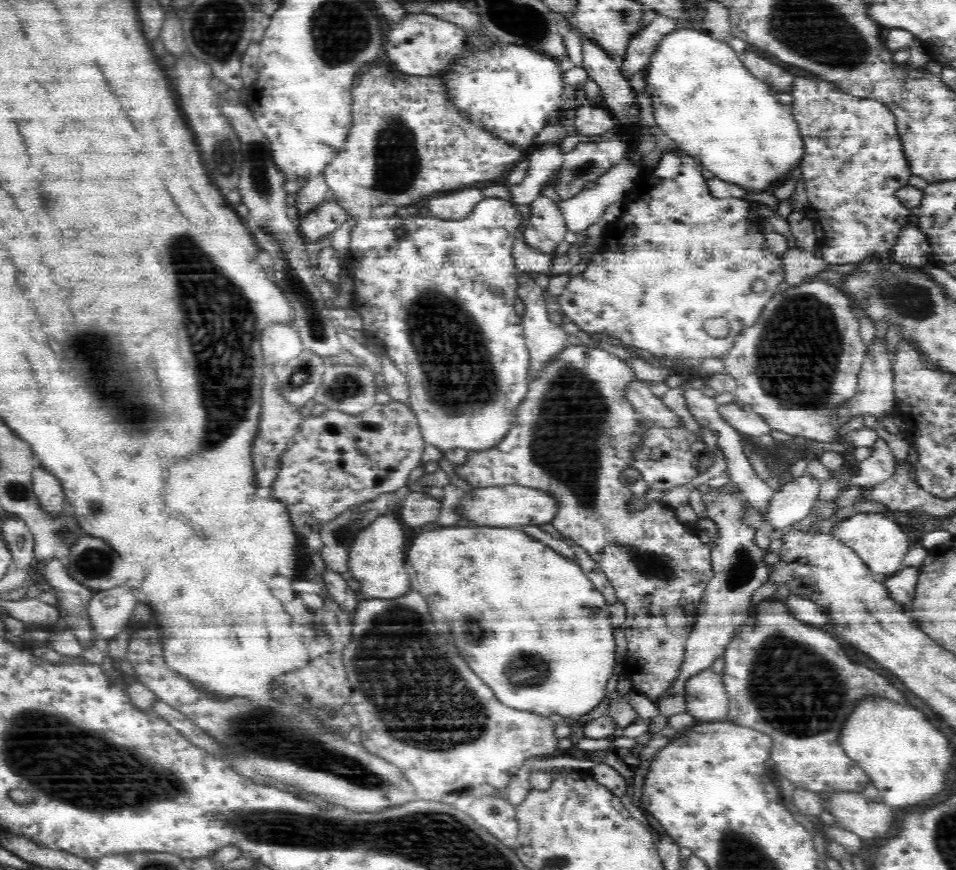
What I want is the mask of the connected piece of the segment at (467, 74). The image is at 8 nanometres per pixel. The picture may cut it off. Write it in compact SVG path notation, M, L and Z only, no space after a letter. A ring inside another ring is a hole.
M494 46L484 52L471 47L458 70L444 74L442 78L453 86L457 104L468 111L474 121L488 125L510 143L530 146L526 151L536 149L534 138L547 125L550 114L559 112L561 96L569 91L562 81L560 66L547 56L517 46Z

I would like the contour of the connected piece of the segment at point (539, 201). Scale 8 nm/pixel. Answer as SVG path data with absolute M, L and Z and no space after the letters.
M542 189L537 193L519 230L519 236L536 252L555 253L556 246L564 240L569 228L559 204L542 194Z

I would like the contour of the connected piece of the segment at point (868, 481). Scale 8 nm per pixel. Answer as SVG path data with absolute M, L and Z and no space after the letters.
M878 438L872 444L872 451L868 458L857 462L854 471L850 472L850 486L862 485L874 487L887 481L896 474L896 459L890 446L884 439Z

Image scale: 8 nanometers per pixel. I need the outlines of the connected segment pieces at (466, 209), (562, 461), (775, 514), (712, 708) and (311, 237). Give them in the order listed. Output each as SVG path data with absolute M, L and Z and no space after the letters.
M462 188L452 190L450 194L430 196L426 200L426 208L430 216L448 222L460 222L474 215L483 201L486 201L486 194L480 188Z
M580 344L564 345L553 358L546 361L542 370L538 374L531 375L527 384L527 393L520 401L520 404L514 409L514 420L508 429L508 432L498 441L494 446L483 448L480 450L467 450L466 456L461 463L451 463L452 474L458 480L464 480L466 484L470 484L474 489L485 489L490 486L498 486L505 484L517 484L522 486L533 486L549 490L550 493L558 497L561 502L561 510L551 524L562 536L566 538L574 538L574 545L581 546L589 555L595 560L595 564L606 575L610 581L612 588L618 601L620 601L626 608L626 622L622 628L622 634L626 637L628 642L628 677L632 682L632 691L644 695L650 702L655 705L661 701L662 694L666 690L673 689L674 684L679 682L681 678L681 666L685 657L685 643L688 638L688 633L692 630L696 620L697 602L702 596L702 591L706 588L706 583L711 577L710 563L709 563L709 547L701 543L700 539L692 532L688 532L685 524L678 520L674 507L664 505L660 502L654 502L646 512L640 514L630 515L626 512L625 502L633 495L633 492L625 485L622 479L624 471L633 466L636 460L638 450L644 446L646 442L646 434L648 434L649 424L639 414L639 412L632 406L629 401L628 392L633 385L641 382L640 378L636 376L636 370L624 360L618 358L614 354L607 352L599 347L592 347Z
M804 471L802 476L783 483L780 490L775 492L766 522L756 516L751 508L748 508L746 519L756 530L776 527L779 534L791 527L799 527L800 521L807 518L810 507L814 504L820 485L818 475Z
M711 667L699 670L684 682L686 711L700 722L724 722L729 715L728 696L721 674Z
M330 192L318 206L298 217L299 229L307 242L316 242L323 236L330 237L330 233L340 228L350 218L350 210L345 207L343 199Z

